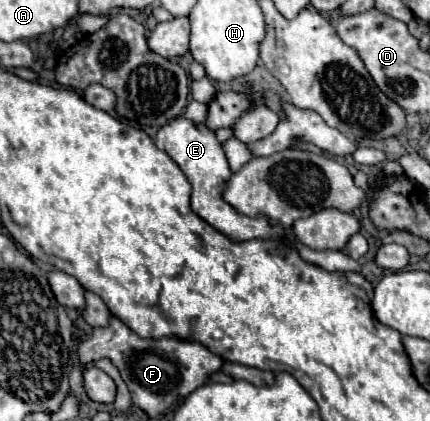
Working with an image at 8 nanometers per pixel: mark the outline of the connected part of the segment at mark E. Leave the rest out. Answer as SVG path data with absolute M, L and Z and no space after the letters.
M178 117L164 125L156 135L156 147L166 151L182 169L186 179L192 185L192 211L200 215L206 223L210 223L220 233L228 235L232 241L248 241L248 239L280 239L284 235L284 227L270 225L264 217L246 217L234 211L230 207L222 193L226 189L226 181L232 177L232 171L228 167L228 159L224 155L224 149L220 141L216 139L214 131L206 129L202 123L194 123L186 117Z

